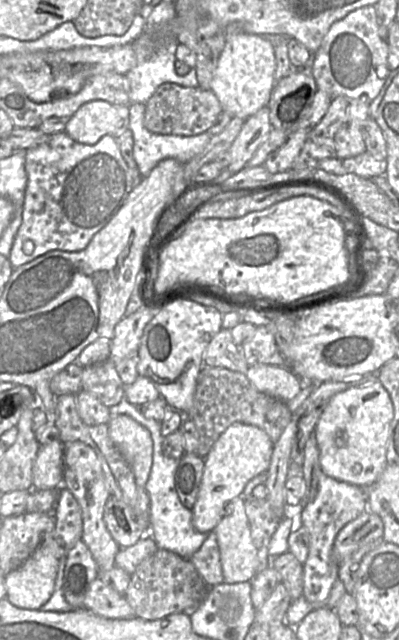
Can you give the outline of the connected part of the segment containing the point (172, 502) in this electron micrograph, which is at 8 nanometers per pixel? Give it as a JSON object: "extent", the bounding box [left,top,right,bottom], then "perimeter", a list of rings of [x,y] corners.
{"extent":[109,396,207,558],"perimeter":[[[124,396],[114,406],[109,407],[111,416],[126,414],[136,420],[150,431],[153,442],[152,467],[144,486],[150,498],[150,535],[158,548],[172,551],[183,558],[190,558],[200,549],[207,534],[196,531],[192,524],[192,511],[186,508],[180,501],[175,489],[175,472],[180,459],[168,457],[163,453],[162,442],[164,436],[161,434],[162,422],[146,418],[138,406],[130,403]]]}

